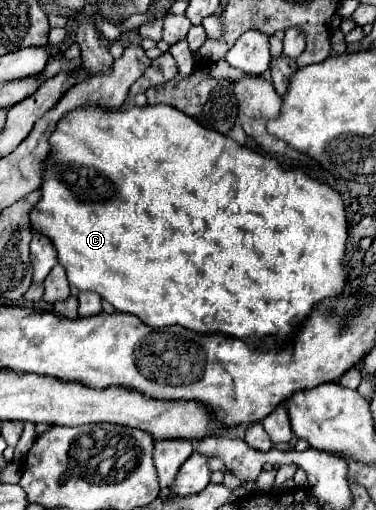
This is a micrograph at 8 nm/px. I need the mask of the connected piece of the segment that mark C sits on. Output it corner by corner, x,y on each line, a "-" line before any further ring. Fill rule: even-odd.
168,104
128,106
116,112
104,112
104,108
76,108
76,112
70,112
64,120
60,120
56,130
52,132
50,156
46,156
42,170
42,196
32,208
30,224
32,232
44,234
52,240
58,252
58,264
64,266
70,288
96,292
118,312
136,314
144,324
152,328
180,324
200,334
214,330
236,336
248,340
252,346
258,346
260,338
266,336
276,336
276,340
280,342
304,322
304,318
316,304
320,304
324,298
340,296
344,290
348,270
344,270
342,262
346,256
348,228
340,194
334,192
330,186
310,178
298,168
280,164
274,158
240,146
236,140
224,134
212,132
196,124
196,120
184,116
184,112
176,112
176,108
168,108

